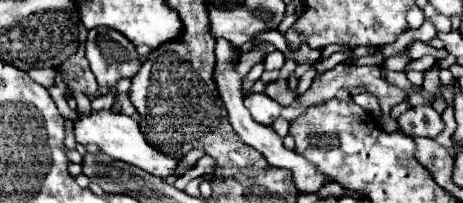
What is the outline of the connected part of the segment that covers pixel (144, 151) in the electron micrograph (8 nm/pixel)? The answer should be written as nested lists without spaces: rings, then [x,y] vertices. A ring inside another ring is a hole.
[[[93,111],[89,117],[81,115],[77,121],[75,121],[75,137],[77,137],[77,143],[81,145],[89,145],[89,143],[95,143],[103,153],[119,159],[119,161],[125,161],[125,163],[131,163],[151,175],[157,175],[157,177],[181,177],[183,173],[187,173],[191,167],[185,167],[185,169],[177,169],[177,165],[181,163],[183,157],[179,155],[167,155],[167,153],[161,153],[157,151],[153,145],[147,143],[141,127],[137,121],[133,121],[131,117],[125,117],[125,115],[119,115],[119,113],[113,113],[113,111]]]

